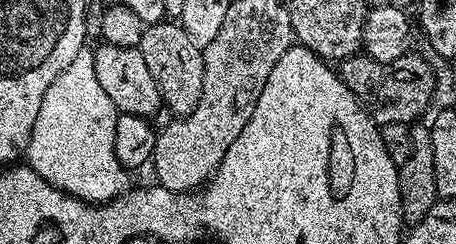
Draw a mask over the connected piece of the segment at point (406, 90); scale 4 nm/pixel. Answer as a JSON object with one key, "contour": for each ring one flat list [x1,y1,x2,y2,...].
{"contour":[[410,51,391,63,379,63,367,55,348,57,339,62,343,83,357,96,358,101,369,110,373,122,378,125,403,123,409,125,430,112,433,93,436,91,437,74,423,58]]}

